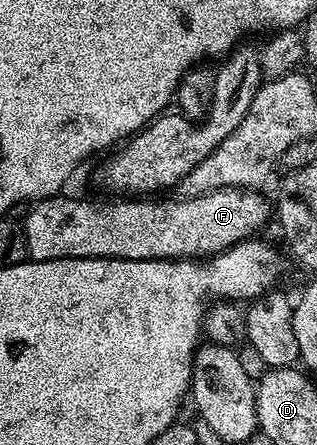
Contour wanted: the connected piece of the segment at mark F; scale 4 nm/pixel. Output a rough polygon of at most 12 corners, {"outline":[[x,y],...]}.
{"outline":[[257,190],[39,199],[26,254],[196,259],[257,236]]}

